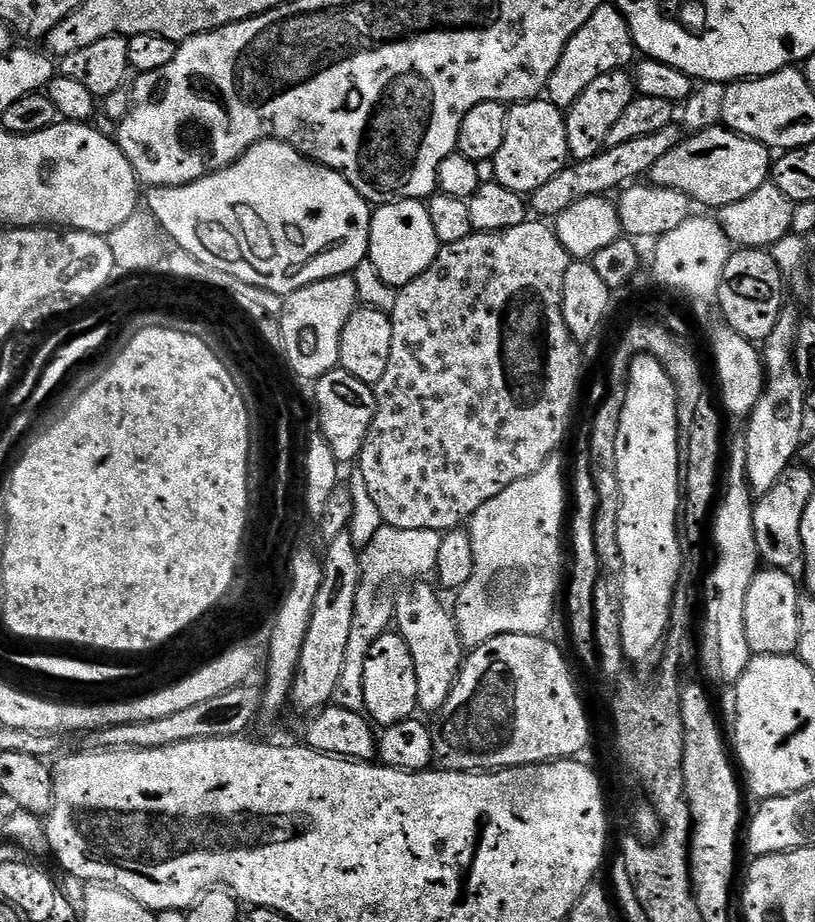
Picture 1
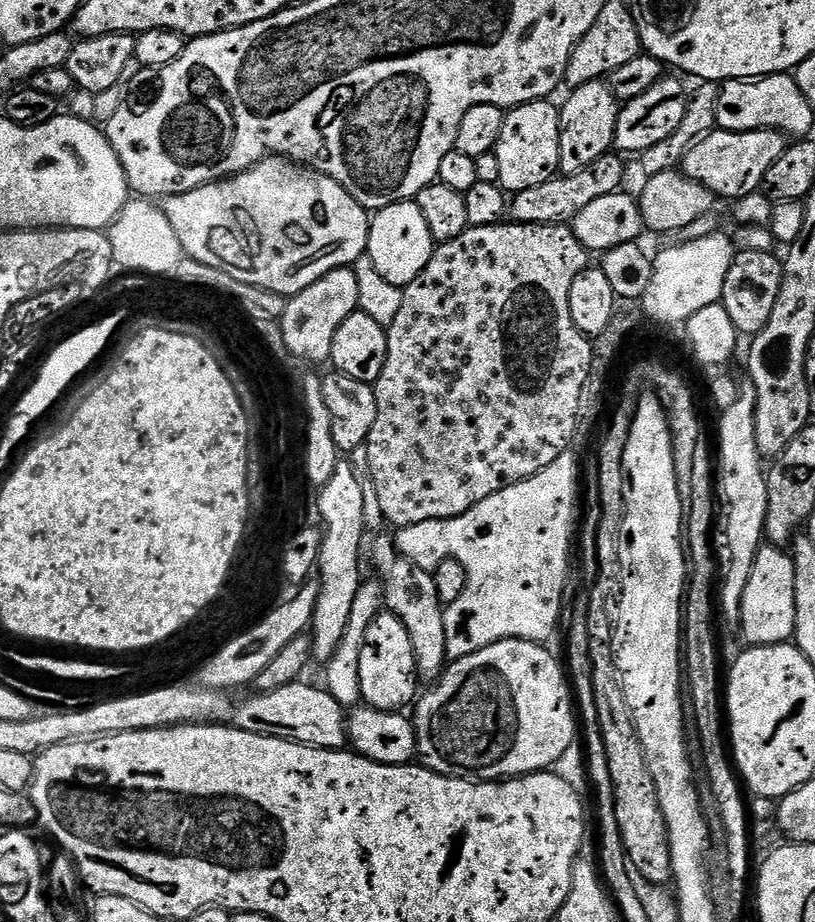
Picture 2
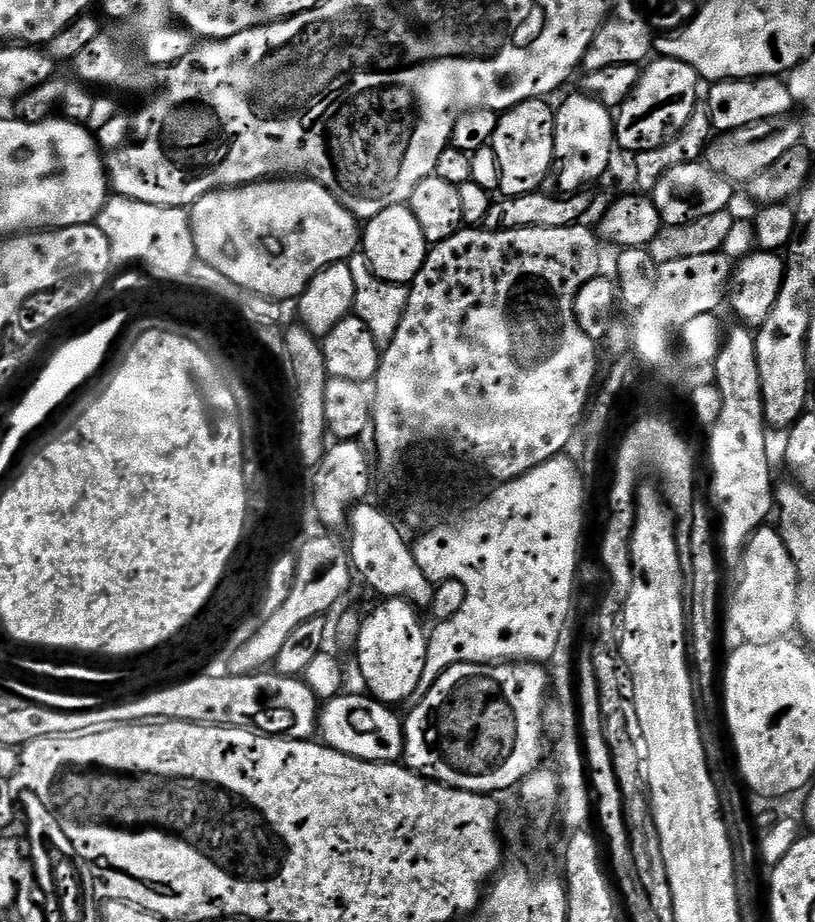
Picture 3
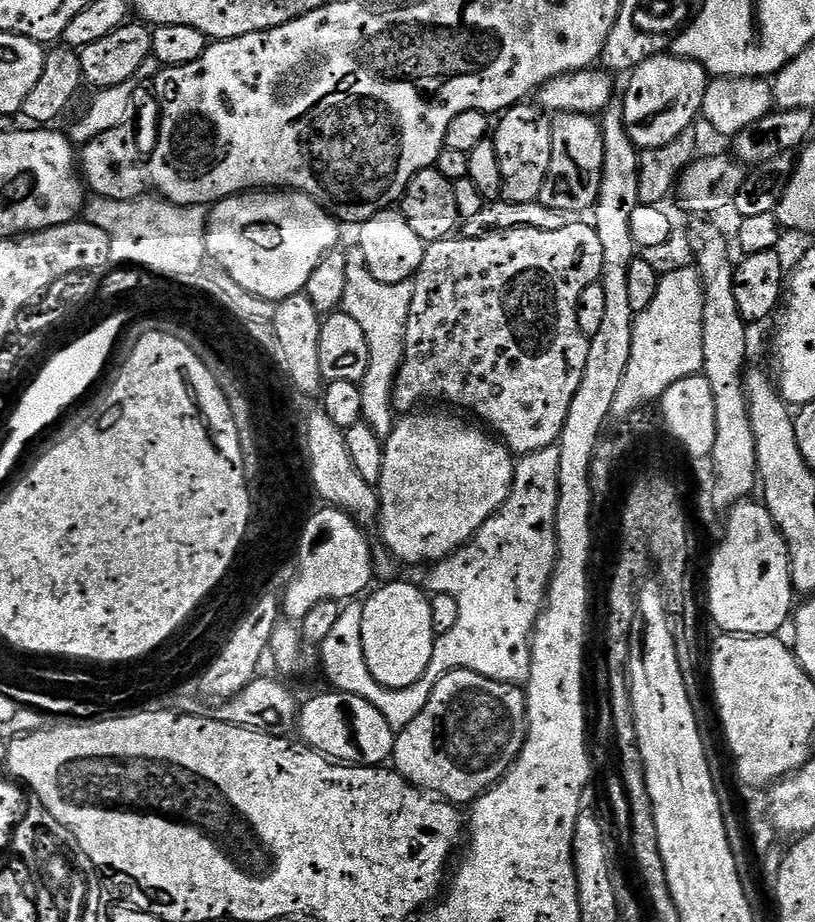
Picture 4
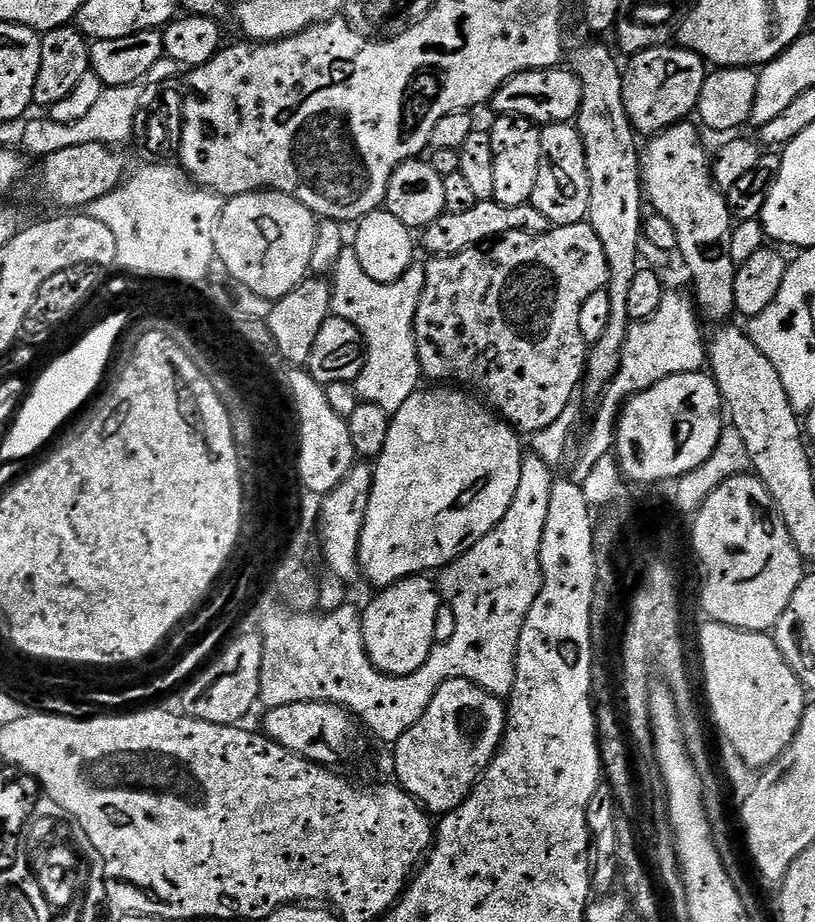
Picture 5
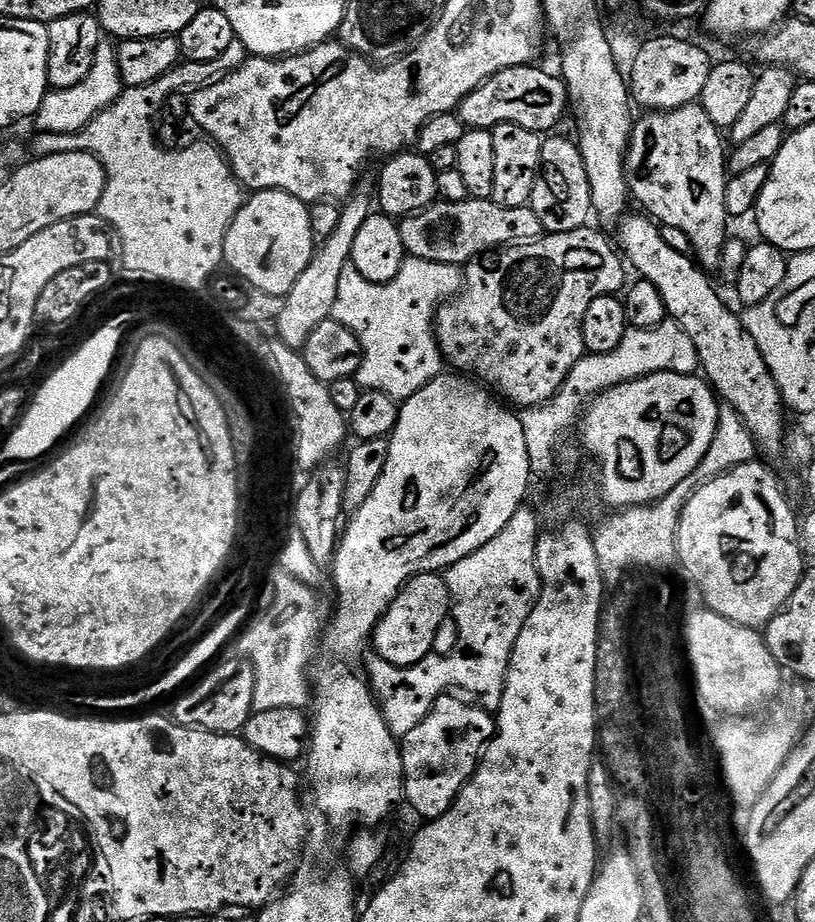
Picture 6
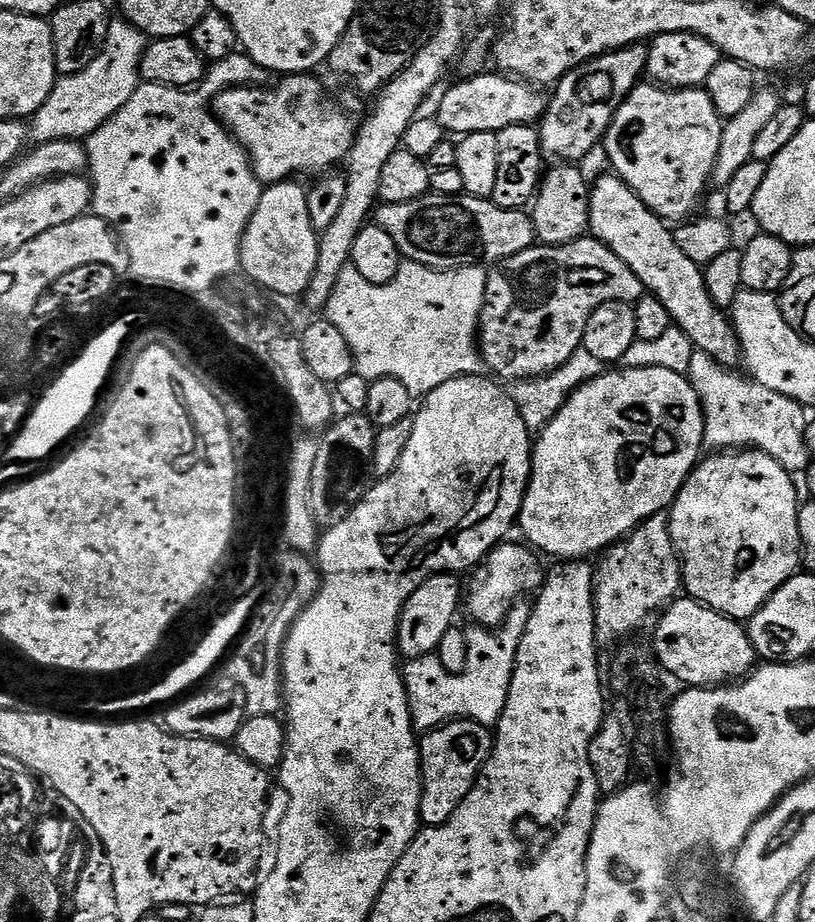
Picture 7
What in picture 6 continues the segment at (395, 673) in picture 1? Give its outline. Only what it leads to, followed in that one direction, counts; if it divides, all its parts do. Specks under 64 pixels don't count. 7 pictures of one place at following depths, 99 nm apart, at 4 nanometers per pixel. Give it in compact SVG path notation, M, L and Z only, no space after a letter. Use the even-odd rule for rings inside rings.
M423 572L420 576L413 576L372 631L370 644L376 647L375 655L399 668L422 662L433 655L434 638L442 620L450 616L451 607L452 595L448 592L443 575Z

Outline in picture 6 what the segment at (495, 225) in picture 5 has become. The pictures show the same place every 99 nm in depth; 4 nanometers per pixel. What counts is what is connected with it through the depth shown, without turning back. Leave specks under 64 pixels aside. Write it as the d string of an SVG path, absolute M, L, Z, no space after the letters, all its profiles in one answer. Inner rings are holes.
M471 198L462 202L450 202L440 200L431 204L428 208L423 208L421 212L415 212L412 216L403 217L399 221L404 251L408 256L422 258L430 262L439 264L458 264L465 265L475 256L483 256L489 250L495 250L501 246L515 244L517 242L527 242L538 240L545 235L542 222L538 214L534 214L531 207L526 208L503 208L498 206L493 200L473 200Z

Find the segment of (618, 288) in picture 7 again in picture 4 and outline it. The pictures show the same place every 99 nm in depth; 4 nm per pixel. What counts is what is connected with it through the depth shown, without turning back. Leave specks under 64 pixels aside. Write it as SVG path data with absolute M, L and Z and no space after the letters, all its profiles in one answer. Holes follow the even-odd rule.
M569 222L566 226L562 226L562 230L534 230L533 228L507 228L504 232L489 232L487 236L479 236L478 238L449 238L447 240L439 240L433 244L427 245L422 258L422 266L417 270L412 289L414 290L414 298L410 302L410 314L406 318L406 338L404 339L404 361L396 375L396 387L392 389L392 407L397 413L408 414L413 411L415 404L420 404L423 400L445 400L448 404L457 404L460 408L465 408L468 412L473 412L477 416L477 421L483 422L508 448L508 451L517 457L529 456L543 448L553 447L559 441L564 423L566 422L566 414L570 410L570 402L574 402L574 394L578 394L578 386L582 382L582 370L586 370L586 354L588 353L589 337L582 334L582 330L578 326L578 298L582 298L582 290L586 290L586 286L597 283L602 274L602 242L598 242L598 234L595 227L591 223L576 224Z

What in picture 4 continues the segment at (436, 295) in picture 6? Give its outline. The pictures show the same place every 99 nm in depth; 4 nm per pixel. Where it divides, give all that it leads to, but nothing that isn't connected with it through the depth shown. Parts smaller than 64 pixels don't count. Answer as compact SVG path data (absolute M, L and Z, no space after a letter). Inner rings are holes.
M359 246L347 249L346 294L342 311L350 314L358 326L366 333L366 346L370 346L370 366L360 381L362 390L363 423L374 430L380 441L385 441L394 427L394 409L392 407L392 389L396 387L396 375L404 361L404 339L406 338L406 318L410 314L410 302L414 298L412 280L403 280L397 284L378 282L370 274Z

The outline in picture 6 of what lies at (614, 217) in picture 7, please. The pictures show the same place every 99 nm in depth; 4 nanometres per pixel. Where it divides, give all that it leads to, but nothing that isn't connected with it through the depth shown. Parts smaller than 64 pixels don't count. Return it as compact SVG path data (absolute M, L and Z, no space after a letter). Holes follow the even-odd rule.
M644 214L632 215L625 215L618 225L619 251L631 267L633 264L640 271L637 273L643 279L658 286L658 294L662 294L662 302L666 302L669 317L690 338L692 352L704 367L703 379L727 407L742 417L745 426L756 439L757 449L761 453L778 455L786 444L786 405L774 382L774 374L770 374L766 366L762 350L758 350L756 336L748 333L747 326L716 293L715 286L708 281L709 273L689 253L674 250L666 238L662 238L661 225L657 221Z

